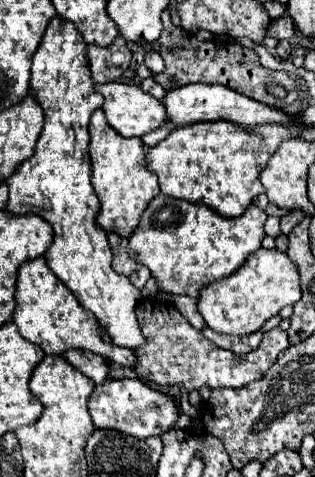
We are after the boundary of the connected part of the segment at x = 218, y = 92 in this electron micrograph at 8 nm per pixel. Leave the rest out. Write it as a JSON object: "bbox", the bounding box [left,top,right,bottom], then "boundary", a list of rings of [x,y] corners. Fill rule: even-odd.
{"bbox":[162,83,294,127],"boundary":[[[190,83],[184,87],[176,87],[172,91],[168,91],[162,99],[162,105],[166,107],[166,119],[170,123],[174,123],[174,127],[184,127],[184,125],[192,125],[192,123],[200,123],[200,121],[218,121],[218,119],[226,119],[226,121],[236,121],[240,125],[264,125],[264,123],[288,123],[294,117],[270,109],[268,105],[260,105],[258,101],[252,101],[224,85],[204,85],[204,83]]]}

